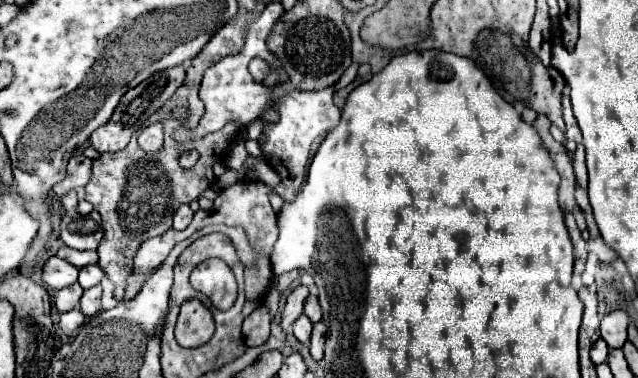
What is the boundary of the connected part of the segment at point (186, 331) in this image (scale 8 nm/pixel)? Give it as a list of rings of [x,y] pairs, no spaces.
[[[197,299],[185,301],[175,325],[175,339],[181,347],[195,349],[213,337],[213,317]]]

